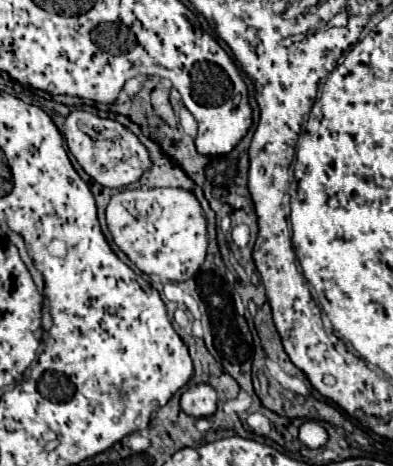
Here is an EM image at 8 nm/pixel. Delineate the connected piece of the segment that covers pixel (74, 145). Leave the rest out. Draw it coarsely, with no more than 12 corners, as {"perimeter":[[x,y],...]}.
{"perimeter":[[73,110],[69,152],[105,188],[149,170],[139,138],[115,120]]}

